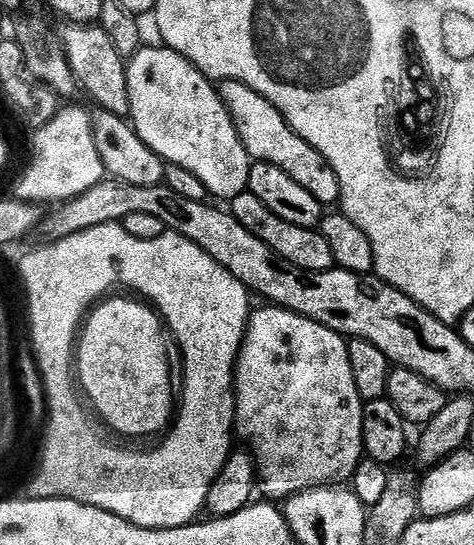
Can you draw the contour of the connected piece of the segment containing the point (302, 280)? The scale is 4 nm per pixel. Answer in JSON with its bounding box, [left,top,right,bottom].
[33,180,411,340]

